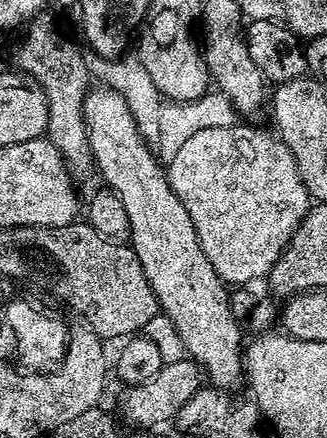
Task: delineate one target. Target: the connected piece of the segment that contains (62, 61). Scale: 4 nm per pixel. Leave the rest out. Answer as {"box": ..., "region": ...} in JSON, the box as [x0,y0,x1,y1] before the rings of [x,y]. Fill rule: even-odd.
{"box":[16,18,94,178],"region":[[[36,18],[27,25],[28,40],[24,40],[20,44],[20,49],[16,52],[16,60],[19,71],[23,75],[31,78],[35,83],[39,84],[44,92],[44,97],[48,103],[48,131],[47,139],[51,140],[52,145],[62,154],[64,163],[68,165],[68,171],[73,177],[80,178],[94,168],[92,159],[92,147],[88,141],[88,126],[84,121],[84,100],[87,99],[90,91],[90,73],[88,70],[88,62],[85,53],[80,53],[80,48],[68,36],[63,36],[56,29],[56,24],[52,20],[44,20],[45,18]]]}

